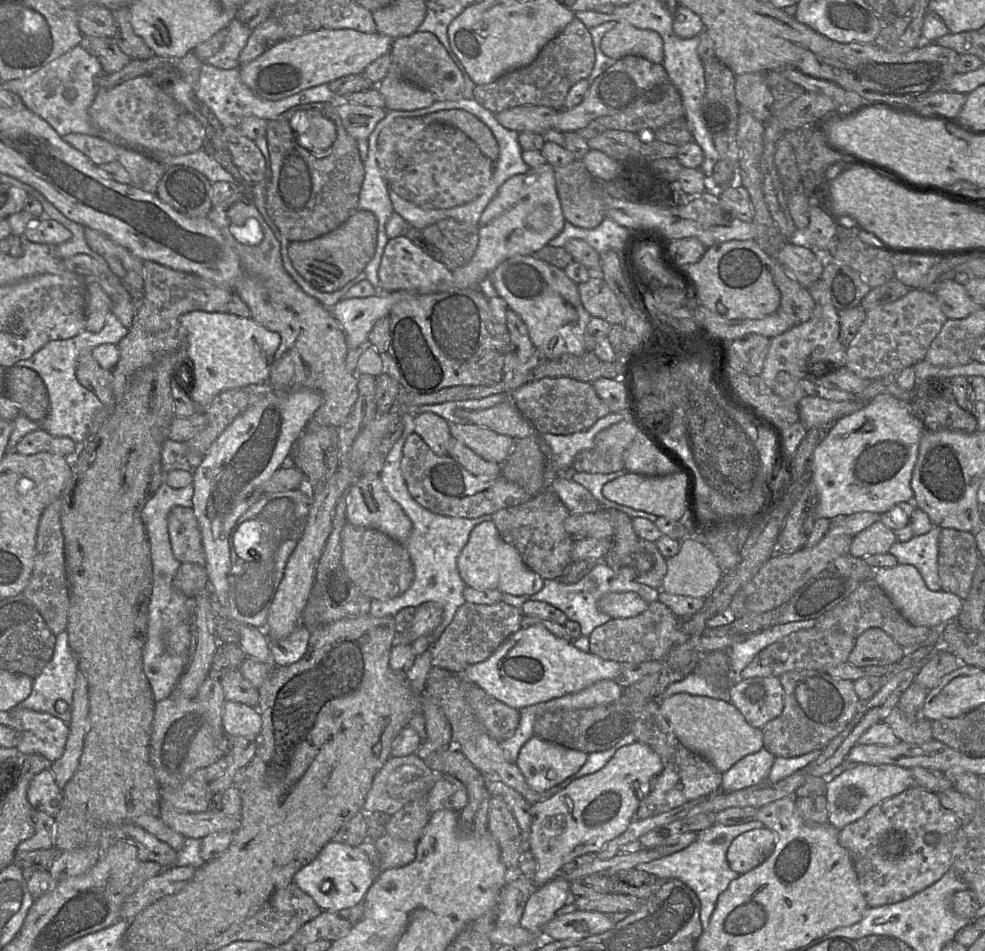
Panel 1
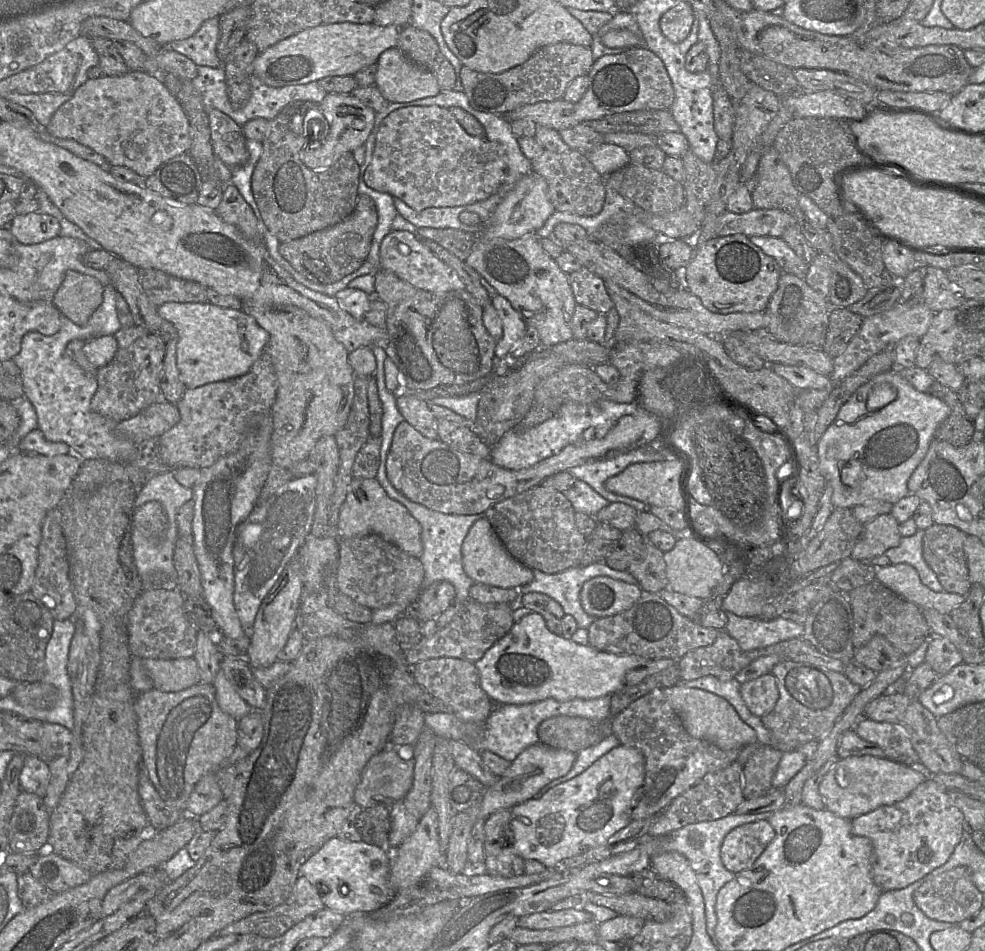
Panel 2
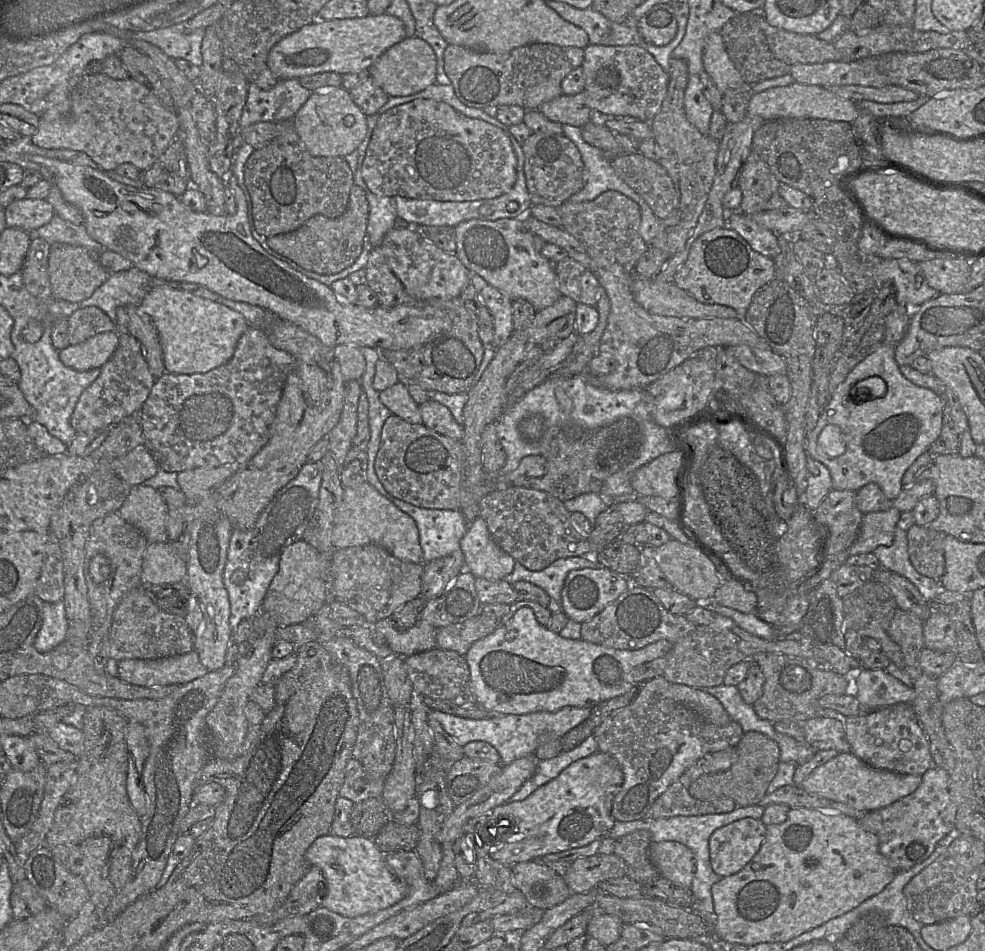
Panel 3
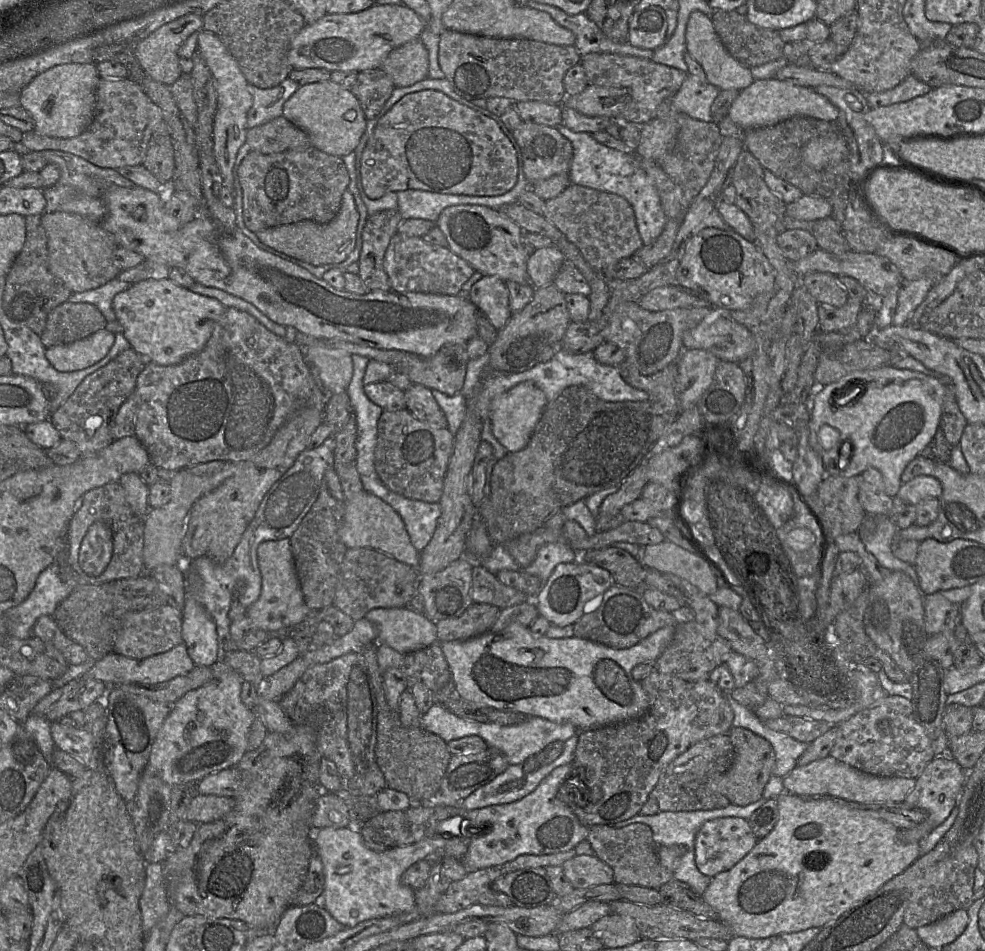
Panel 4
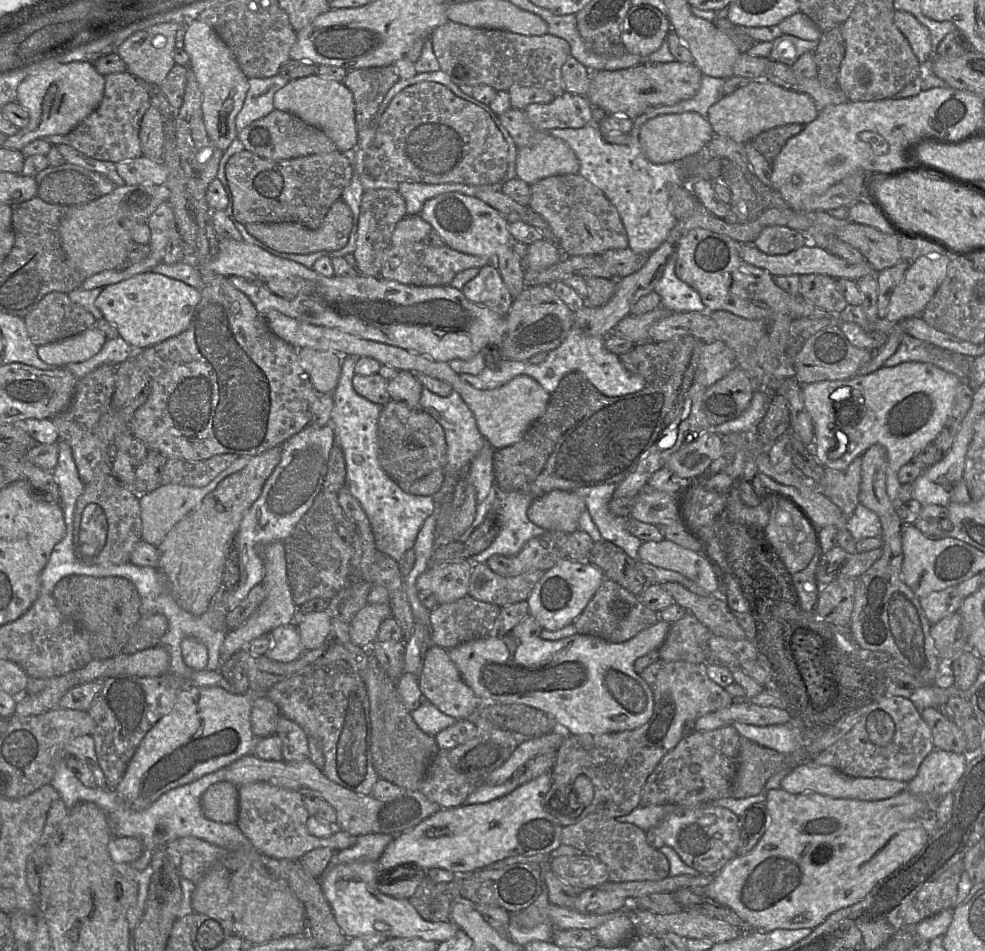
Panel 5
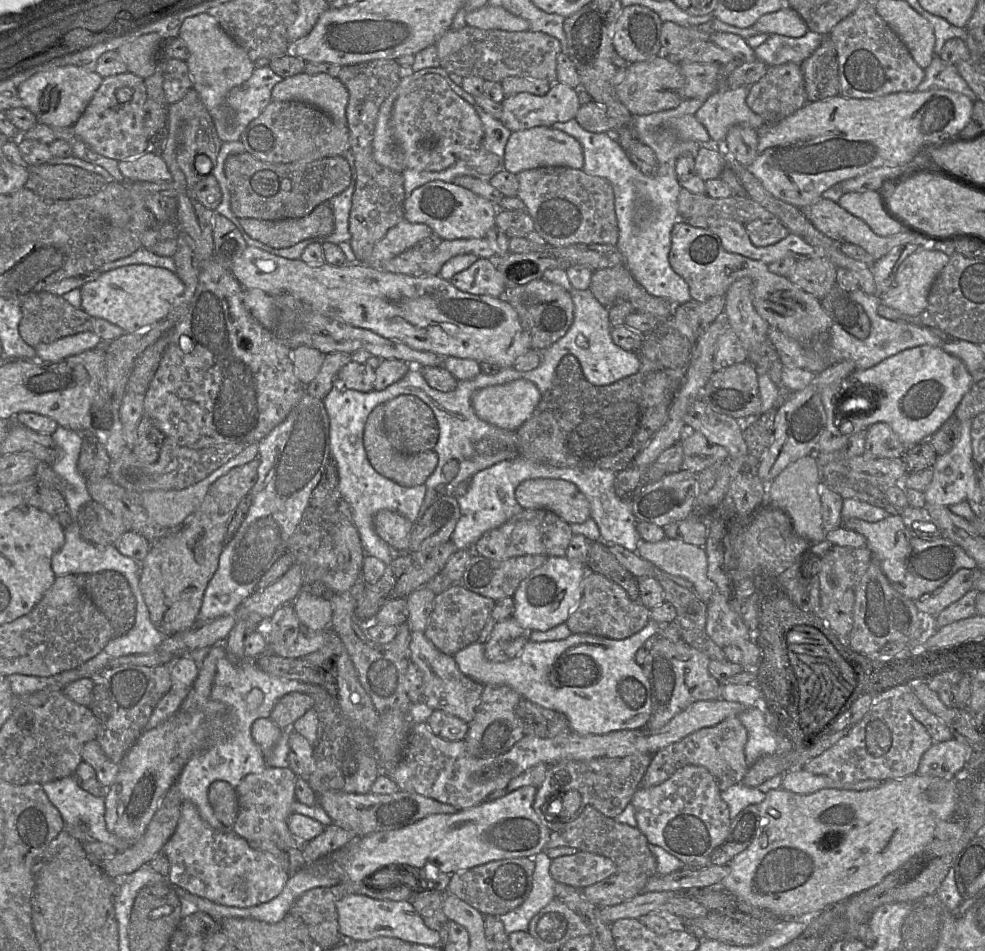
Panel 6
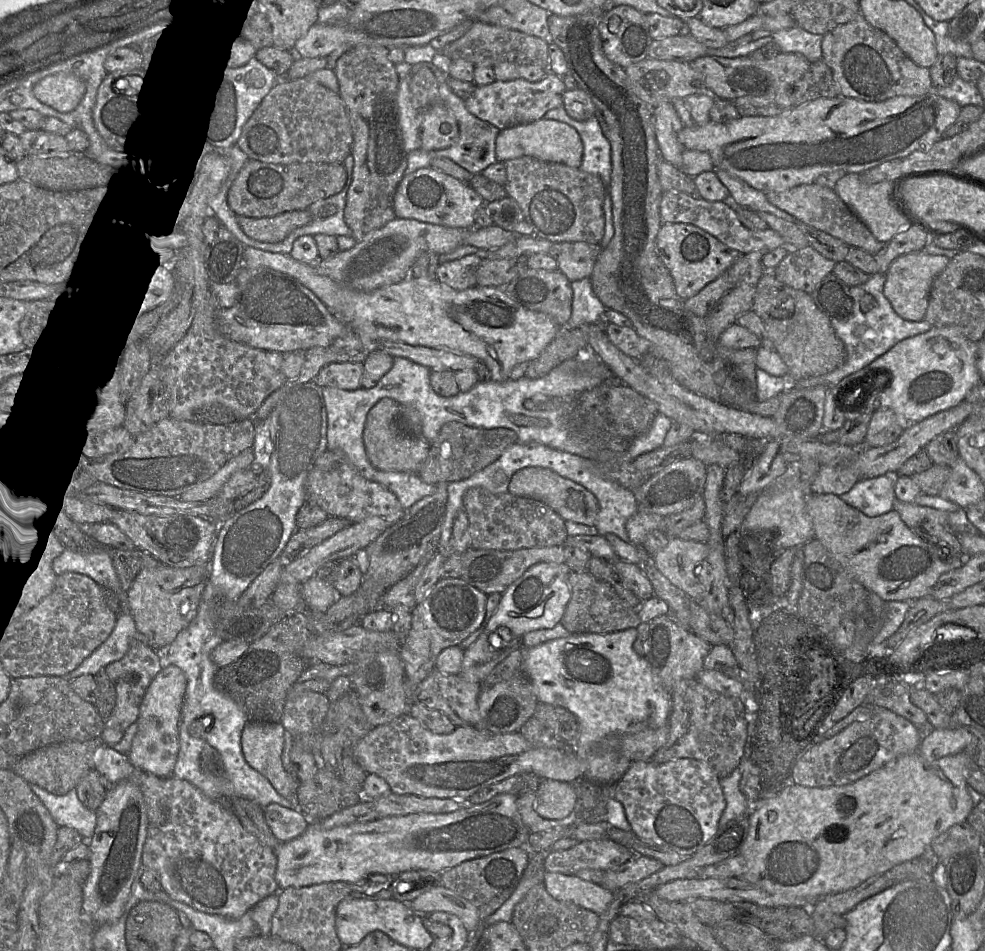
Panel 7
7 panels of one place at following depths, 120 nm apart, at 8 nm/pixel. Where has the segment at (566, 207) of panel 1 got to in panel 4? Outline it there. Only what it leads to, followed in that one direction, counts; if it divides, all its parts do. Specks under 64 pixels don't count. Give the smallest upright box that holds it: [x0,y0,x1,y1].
[512,121,573,185]

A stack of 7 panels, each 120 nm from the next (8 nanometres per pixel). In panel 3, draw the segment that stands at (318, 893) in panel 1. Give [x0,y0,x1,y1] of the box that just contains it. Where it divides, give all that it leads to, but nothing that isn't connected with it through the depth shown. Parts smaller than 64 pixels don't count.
[307,834,408,917]

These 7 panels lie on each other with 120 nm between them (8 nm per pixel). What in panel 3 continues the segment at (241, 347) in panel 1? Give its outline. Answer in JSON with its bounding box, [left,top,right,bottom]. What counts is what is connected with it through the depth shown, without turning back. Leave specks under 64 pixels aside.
[140,285,250,373]

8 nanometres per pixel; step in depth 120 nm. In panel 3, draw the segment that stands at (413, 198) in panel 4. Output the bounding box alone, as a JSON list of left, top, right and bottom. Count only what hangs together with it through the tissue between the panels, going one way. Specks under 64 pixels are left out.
[395,193,518,227]

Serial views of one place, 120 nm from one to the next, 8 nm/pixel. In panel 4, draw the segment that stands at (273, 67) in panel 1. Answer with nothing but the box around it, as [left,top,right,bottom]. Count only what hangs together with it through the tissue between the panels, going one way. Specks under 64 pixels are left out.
[288,4,426,72]

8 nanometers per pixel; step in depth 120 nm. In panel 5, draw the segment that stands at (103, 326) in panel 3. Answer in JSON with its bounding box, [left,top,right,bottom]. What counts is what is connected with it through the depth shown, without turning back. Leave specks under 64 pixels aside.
[23,292,97,347]

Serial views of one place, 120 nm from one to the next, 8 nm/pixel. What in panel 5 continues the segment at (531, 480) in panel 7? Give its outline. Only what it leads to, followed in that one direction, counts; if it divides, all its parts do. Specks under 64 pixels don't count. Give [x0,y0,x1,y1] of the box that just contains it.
[527,490,586,534]

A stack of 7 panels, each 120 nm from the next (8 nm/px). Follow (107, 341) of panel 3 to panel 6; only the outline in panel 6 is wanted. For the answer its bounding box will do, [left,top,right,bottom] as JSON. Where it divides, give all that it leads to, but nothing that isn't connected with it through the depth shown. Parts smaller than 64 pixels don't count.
[35,331,102,363]

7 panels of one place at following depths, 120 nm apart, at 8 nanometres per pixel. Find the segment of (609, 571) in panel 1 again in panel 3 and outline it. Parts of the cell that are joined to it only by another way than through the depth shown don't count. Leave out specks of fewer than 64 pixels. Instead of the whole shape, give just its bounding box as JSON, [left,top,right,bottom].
[505,553,604,610]

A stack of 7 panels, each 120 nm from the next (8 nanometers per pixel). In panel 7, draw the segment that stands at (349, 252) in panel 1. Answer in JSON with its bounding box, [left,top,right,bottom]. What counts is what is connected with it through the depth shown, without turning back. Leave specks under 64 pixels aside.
[236,209,312,243]

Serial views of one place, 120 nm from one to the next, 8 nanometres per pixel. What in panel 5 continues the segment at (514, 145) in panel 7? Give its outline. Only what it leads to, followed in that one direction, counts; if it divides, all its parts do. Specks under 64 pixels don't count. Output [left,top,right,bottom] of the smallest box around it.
[517,132,580,185]

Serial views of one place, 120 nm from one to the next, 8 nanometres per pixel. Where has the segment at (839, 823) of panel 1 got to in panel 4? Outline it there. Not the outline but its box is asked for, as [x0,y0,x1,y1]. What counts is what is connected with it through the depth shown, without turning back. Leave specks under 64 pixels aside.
[783,756,914,803]

